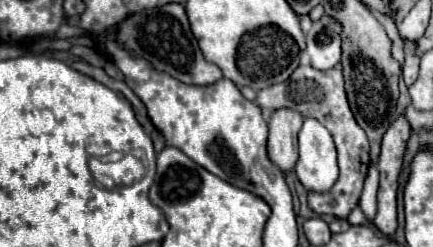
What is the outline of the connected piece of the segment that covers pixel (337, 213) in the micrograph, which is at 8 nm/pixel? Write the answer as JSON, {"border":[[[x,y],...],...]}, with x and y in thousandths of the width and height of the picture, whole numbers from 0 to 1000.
{"border":[[[691,263],[663,328],[607,360],[594,385],[594,417],[598,417],[598,433],[612,433],[621,449],[635,449],[649,433],[686,441],[700,474],[727,474],[760,522],[760,538],[769,547],[774,595],[778,595],[783,725],[751,781],[714,773],[709,822],[714,822],[718,854],[732,870],[769,870],[769,879],[797,887],[815,854],[815,838],[829,822],[829,798],[834,798],[838,733],[843,733],[848,676],[852,676],[852,571],[848,571],[843,530],[824,506],[824,490],[806,441],[801,385],[792,360],[788,279],[774,271],[760,287],[732,287],[718,263]]]}

